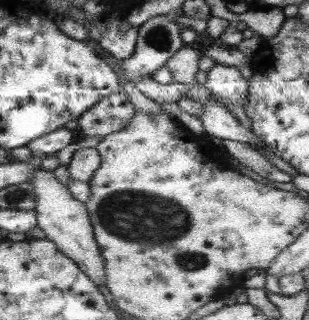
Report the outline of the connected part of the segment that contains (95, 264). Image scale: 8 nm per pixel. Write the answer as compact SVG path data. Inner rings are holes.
M34 168L29 183L33 188L36 201L33 209L36 213L36 226L45 233L45 238L53 242L60 253L63 253L77 265L77 268L81 269L81 272L93 282L95 287L103 284L101 253L94 240L91 222L84 204L73 199L67 187L56 180L51 170Z

